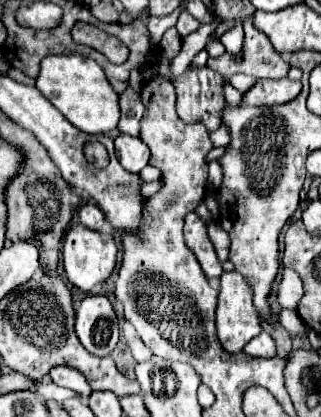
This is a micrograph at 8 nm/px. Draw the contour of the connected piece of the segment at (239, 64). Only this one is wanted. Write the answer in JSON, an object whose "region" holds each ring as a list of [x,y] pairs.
{"region":[[[252,18],[244,22],[242,56],[236,58],[226,52],[220,58],[208,58],[206,66],[224,76],[242,72],[254,78],[286,78],[290,70],[290,64],[270,46],[266,34],[252,26]]]}

